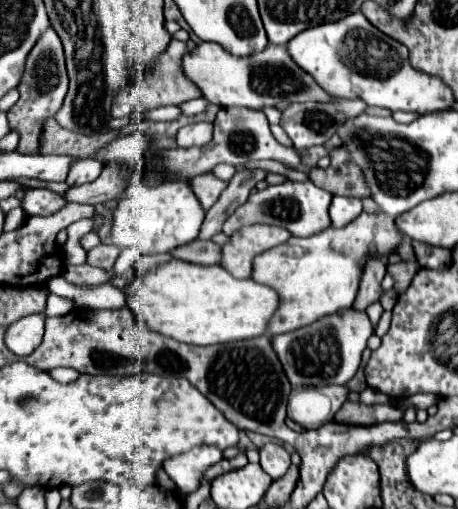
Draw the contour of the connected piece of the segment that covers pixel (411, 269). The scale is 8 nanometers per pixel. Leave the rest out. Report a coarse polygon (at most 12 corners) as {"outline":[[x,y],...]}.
{"outline":[[416,261],[388,265],[394,291],[402,293],[412,283],[420,265]]}

